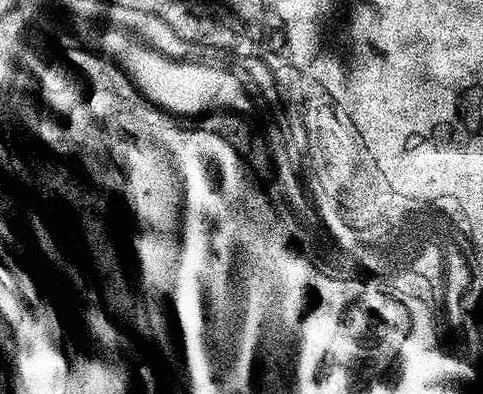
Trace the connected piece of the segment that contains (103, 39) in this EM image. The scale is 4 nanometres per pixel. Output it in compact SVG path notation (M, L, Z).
M104 29L106 30L96 38L97 44L100 45L96 45L99 53L115 62L153 106L176 116L181 116L180 114L195 116L209 110L248 112L248 109L251 108L253 95L250 93L249 87L235 73L232 75L230 71L219 70L216 66L210 66L211 64L168 58L153 50L139 37L133 36L123 29Z

